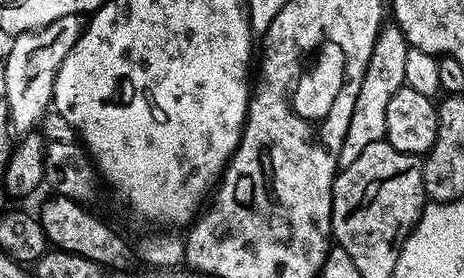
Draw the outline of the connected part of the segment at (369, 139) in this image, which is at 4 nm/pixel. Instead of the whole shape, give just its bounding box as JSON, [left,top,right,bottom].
[339,25,411,167]

